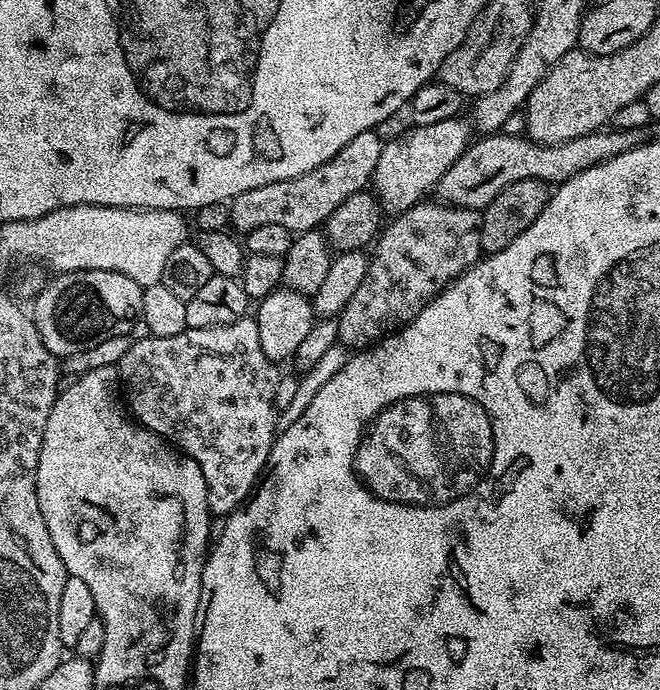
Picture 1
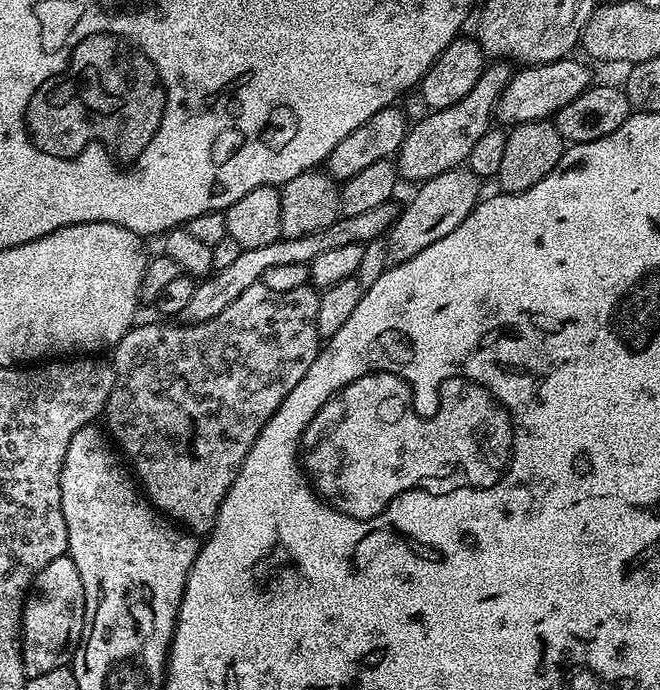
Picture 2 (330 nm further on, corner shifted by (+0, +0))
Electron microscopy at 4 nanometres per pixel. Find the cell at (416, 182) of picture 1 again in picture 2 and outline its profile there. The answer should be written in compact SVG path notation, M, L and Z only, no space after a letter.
M565 58L549 64L524 66L513 71L512 77L508 79L508 85L502 90L500 100L496 104L495 119L501 125L515 126L555 117L559 108L566 106L566 102L574 102L578 94L582 94L594 84L591 70L583 64L585 61L572 59Z

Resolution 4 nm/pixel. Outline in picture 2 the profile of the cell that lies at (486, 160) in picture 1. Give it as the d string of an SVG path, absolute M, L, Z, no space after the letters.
M389 202L382 206L374 206L374 210L365 210L362 214L353 216L341 215L340 219L334 221L326 230L318 230L314 234L302 234L302 238L293 240L278 239L270 242L270 246L258 246L257 248L246 248L240 251L238 259L226 270L213 271L207 278L201 279L194 290L194 298L182 310L179 319L185 324L197 324L206 322L210 318L218 318L238 294L250 290L250 286L263 281L266 270L273 266L294 266L295 264L311 264L318 254L326 254L326 250L338 250L338 246L350 246L351 244L370 244L379 241L391 229L396 221L398 208L395 203Z

